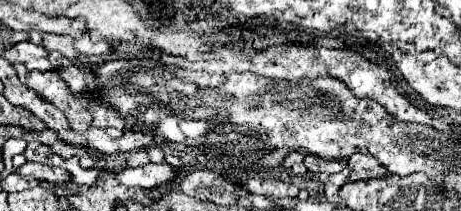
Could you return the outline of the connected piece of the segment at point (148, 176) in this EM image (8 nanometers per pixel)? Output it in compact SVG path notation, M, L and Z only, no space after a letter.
M166 161L154 165L148 163L144 167L136 169L122 169L116 173L116 179L126 185L126 187L142 187L142 189L152 189L164 183L172 183L172 179L178 175L176 167L168 165Z

